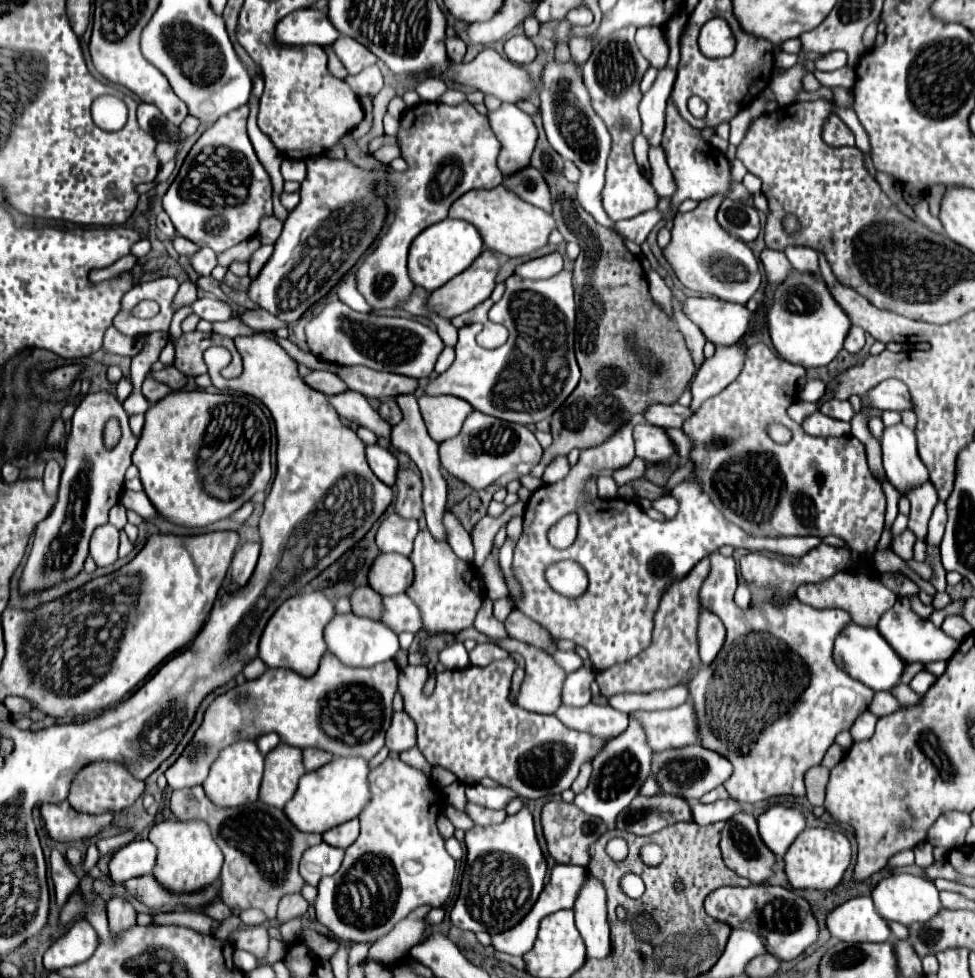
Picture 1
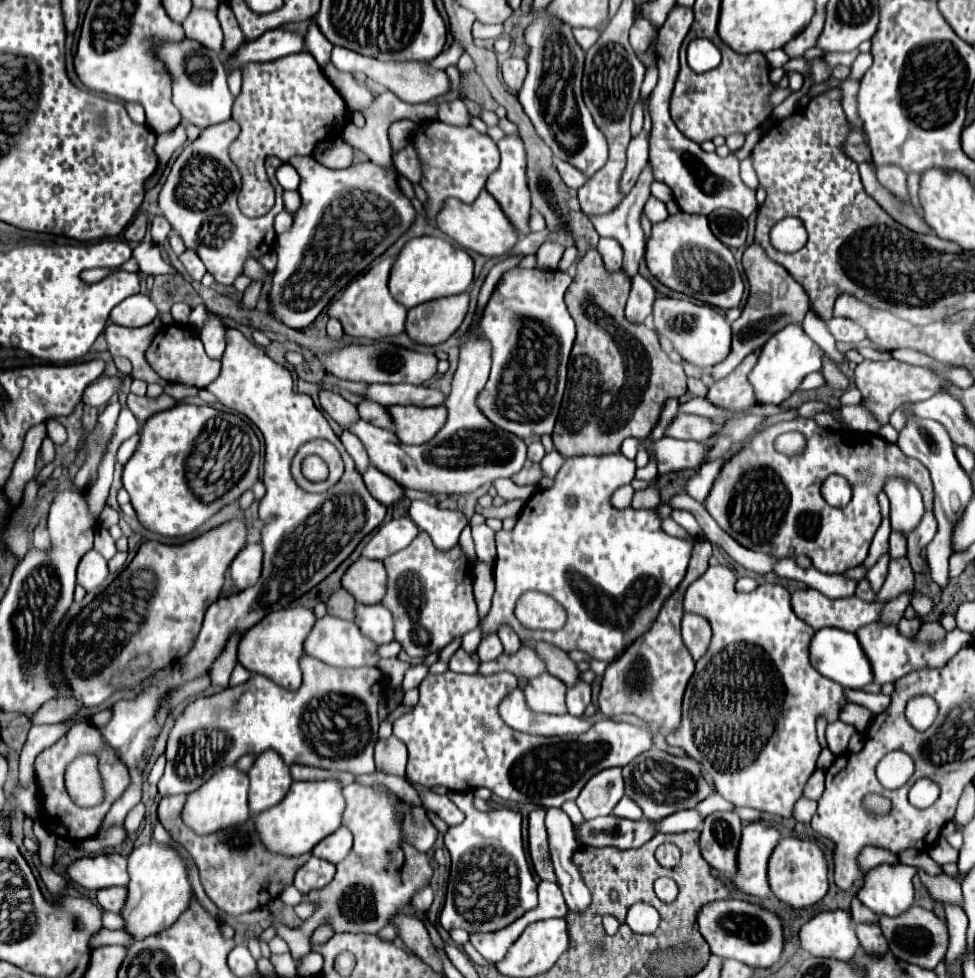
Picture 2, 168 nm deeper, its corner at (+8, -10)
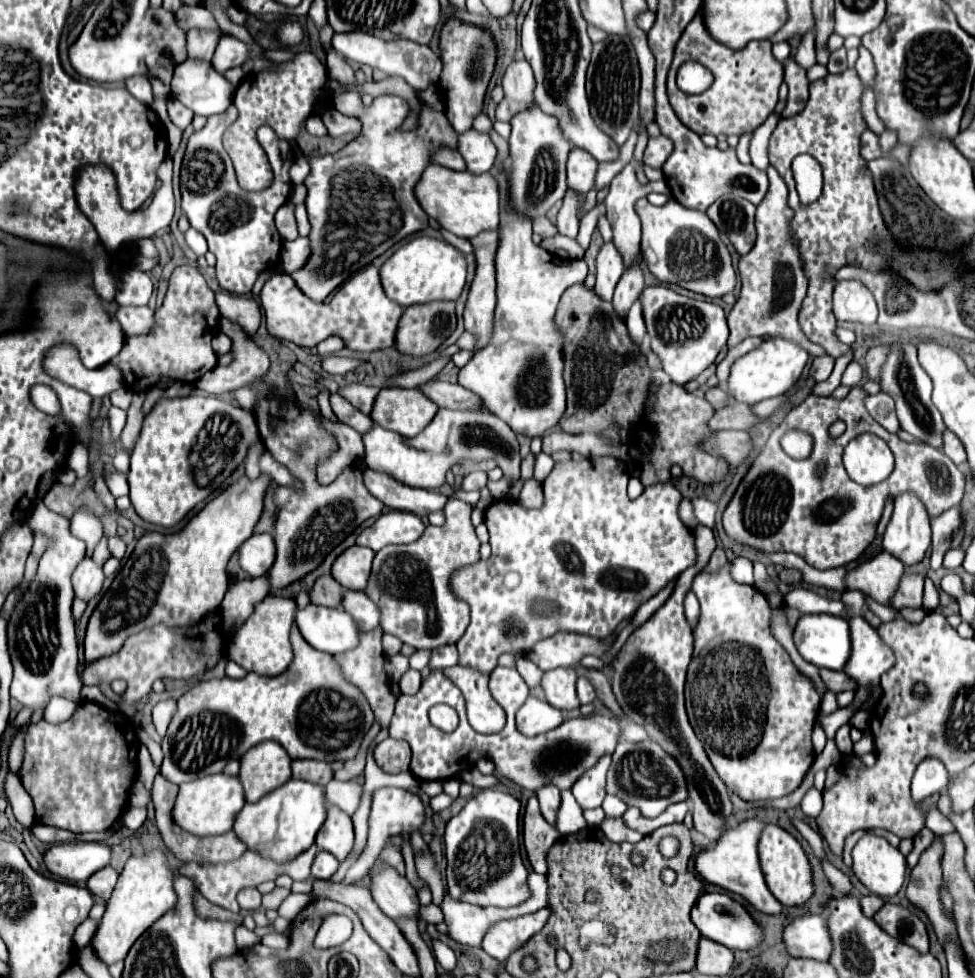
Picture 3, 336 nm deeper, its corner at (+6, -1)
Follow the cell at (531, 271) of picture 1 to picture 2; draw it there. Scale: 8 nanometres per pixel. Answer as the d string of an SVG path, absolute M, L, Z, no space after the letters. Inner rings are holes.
M545 242L537 252L537 268L539 270L555 270L557 262L563 256L563 246L559 242Z

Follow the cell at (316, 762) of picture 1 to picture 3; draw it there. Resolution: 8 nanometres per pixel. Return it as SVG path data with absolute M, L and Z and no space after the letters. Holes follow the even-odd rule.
M295 759L291 763L293 777L313 781L319 785L327 785L333 779L333 769L327 761L313 761L313 759Z

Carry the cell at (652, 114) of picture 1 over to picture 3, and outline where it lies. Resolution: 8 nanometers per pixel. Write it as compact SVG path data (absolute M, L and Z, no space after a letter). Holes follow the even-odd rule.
M629 163L629 165L623 167L623 171L619 175L615 175L615 179L609 185L607 197L603 199L605 209L607 209L607 217L609 217L611 227L613 227L613 241L617 245L619 253L623 255L623 261L625 261L625 257L629 257L629 253L637 253L639 241L641 241L641 221L639 221L639 215L635 211L635 203L637 203L637 199L641 199L641 197L645 197L645 195L649 195L652 192L666 195L671 194L665 179L648 182L646 185L639 185L635 169Z

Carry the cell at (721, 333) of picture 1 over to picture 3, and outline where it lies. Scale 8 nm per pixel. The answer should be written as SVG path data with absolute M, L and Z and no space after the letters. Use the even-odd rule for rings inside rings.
M657 285L643 289L641 303L647 333L651 335L651 349L659 355L663 371L677 385L683 385L703 373L715 361L719 351L727 345L729 329L725 311L711 301L691 299L675 293L669 287Z

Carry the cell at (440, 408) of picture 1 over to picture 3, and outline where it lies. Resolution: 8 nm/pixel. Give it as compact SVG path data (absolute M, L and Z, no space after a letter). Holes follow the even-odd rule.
M389 387L379 391L371 419L403 437L415 437L425 429L425 425L429 425L429 421L433 421L437 409L439 407L419 389Z

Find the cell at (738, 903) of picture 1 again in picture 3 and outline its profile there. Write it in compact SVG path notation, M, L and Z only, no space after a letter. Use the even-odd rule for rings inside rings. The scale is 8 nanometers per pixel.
M705 893L701 895L701 901L697 901L697 905L691 911L693 923L697 925L697 929L701 931L703 937L721 943L733 951L741 949L741 951L751 951L755 947L759 947L765 939L763 927L757 925L757 921L749 915L749 911L743 907L743 903L739 903L737 899L733 899L727 893Z

